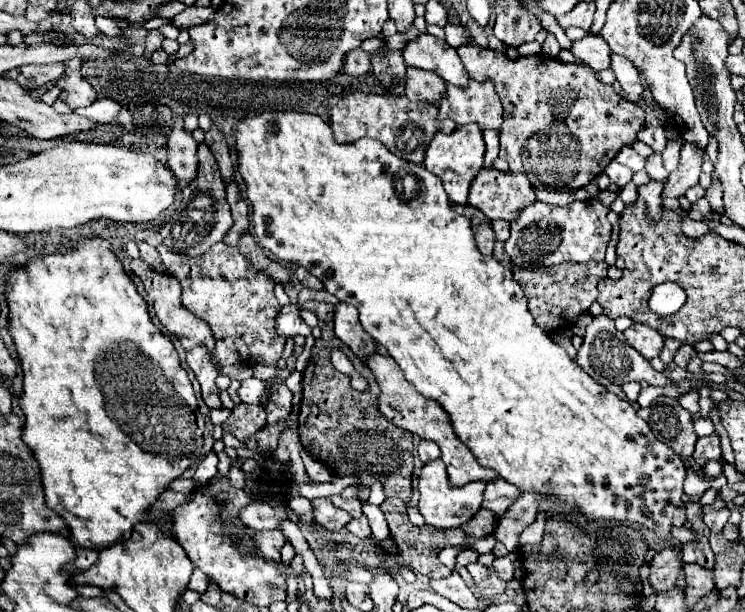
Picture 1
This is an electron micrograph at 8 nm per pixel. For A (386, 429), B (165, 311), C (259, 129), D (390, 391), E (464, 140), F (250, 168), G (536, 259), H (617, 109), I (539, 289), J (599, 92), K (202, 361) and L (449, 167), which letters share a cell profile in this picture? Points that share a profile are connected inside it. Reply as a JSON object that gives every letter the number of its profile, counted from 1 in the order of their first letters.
{"A":1,"B":2,"C":3,"D":4,"E":5,"F":3,"G":6,"H":7,"I":8,"J":7,"K":9,"L":5}

